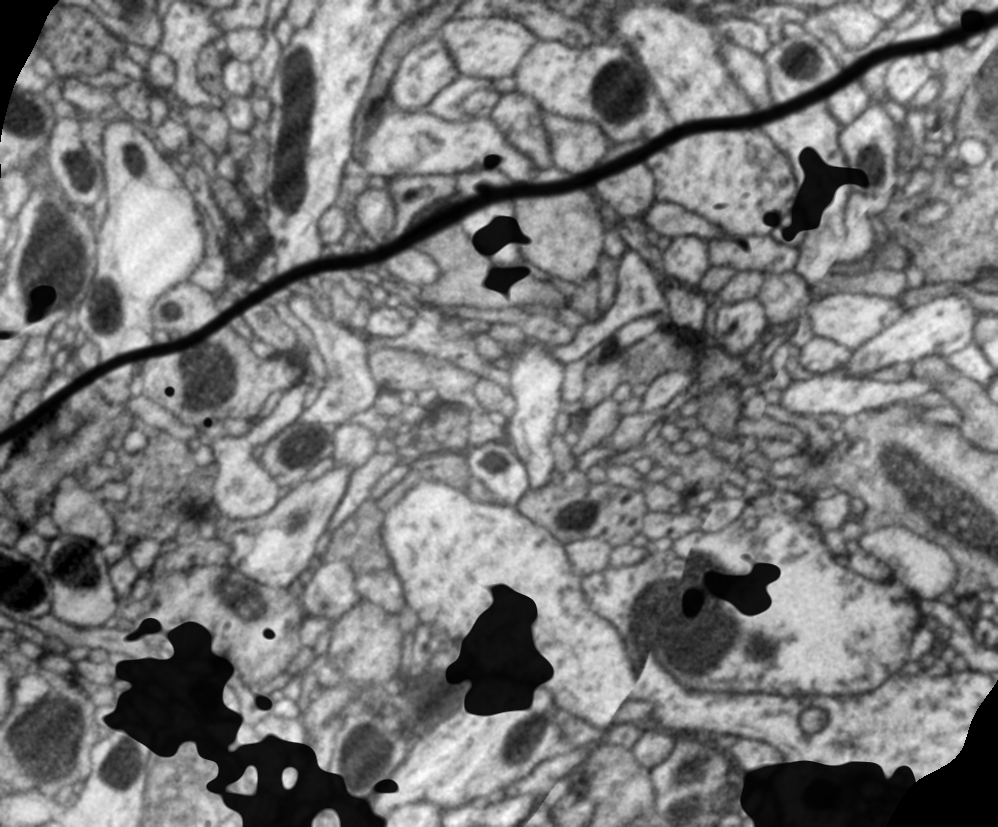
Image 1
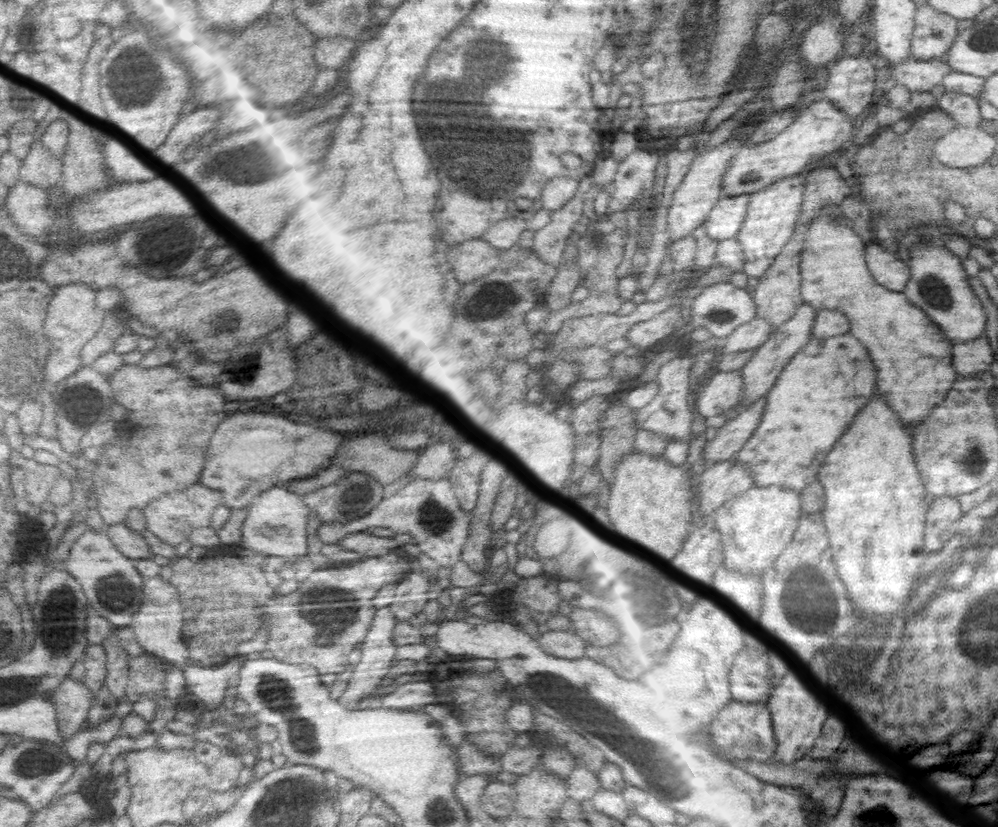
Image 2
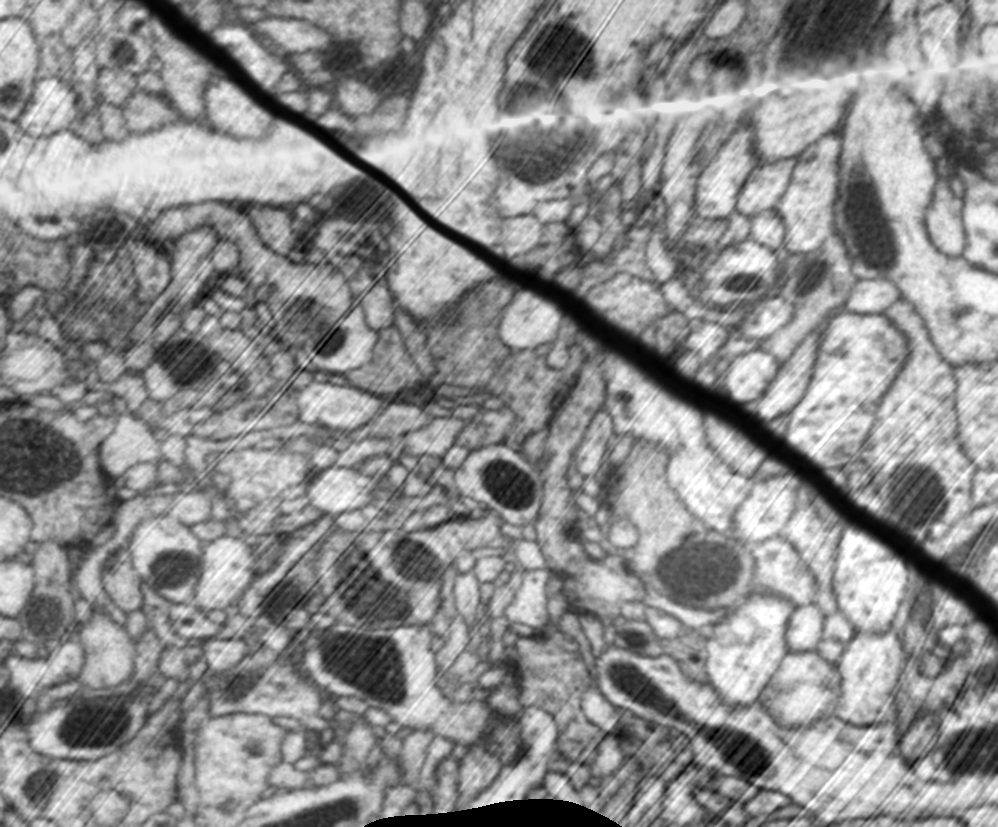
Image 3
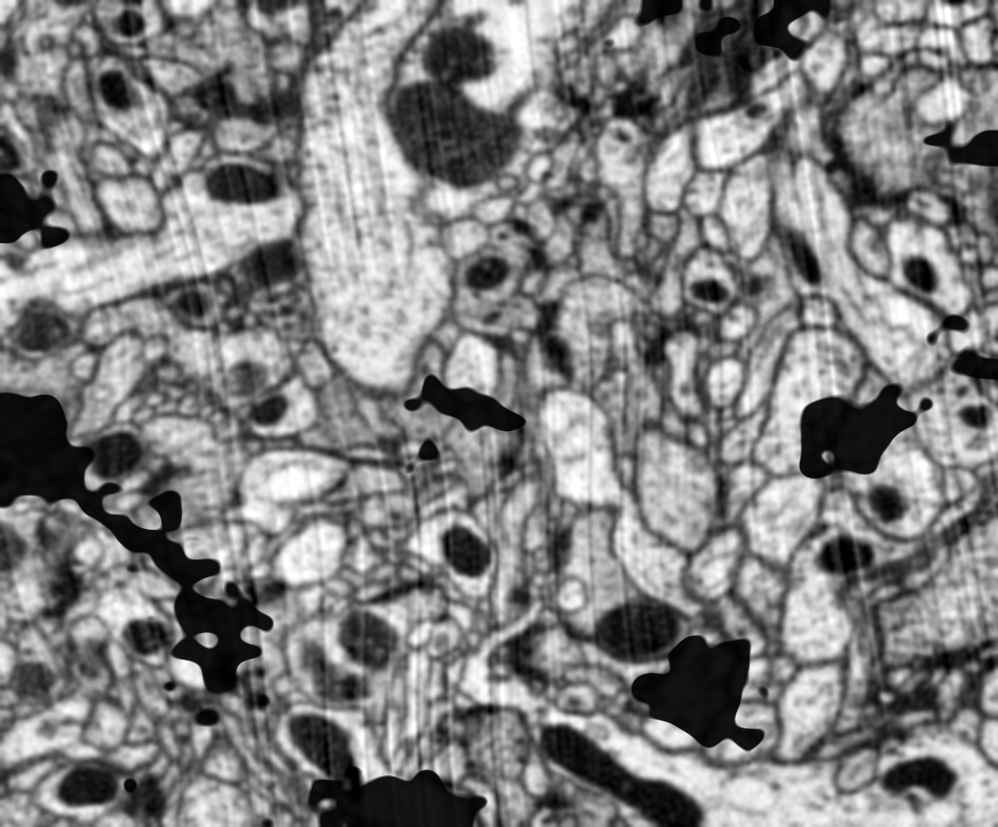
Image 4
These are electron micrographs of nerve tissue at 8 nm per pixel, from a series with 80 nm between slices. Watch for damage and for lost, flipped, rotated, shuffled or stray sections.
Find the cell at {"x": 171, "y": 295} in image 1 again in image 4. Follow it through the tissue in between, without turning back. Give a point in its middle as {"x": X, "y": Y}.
{"x": 417, "y": 666}

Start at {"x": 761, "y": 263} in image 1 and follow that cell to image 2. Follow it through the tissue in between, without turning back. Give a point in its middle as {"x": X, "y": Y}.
{"x": 771, "y": 358}

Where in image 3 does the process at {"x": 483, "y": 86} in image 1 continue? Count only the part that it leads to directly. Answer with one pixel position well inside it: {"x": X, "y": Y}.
{"x": 804, "y": 633}

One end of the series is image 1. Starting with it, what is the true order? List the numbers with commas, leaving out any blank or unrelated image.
1, 2, 4, 3

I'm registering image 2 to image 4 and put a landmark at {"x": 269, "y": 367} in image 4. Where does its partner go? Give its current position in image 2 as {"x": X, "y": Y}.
{"x": 252, "y": 312}

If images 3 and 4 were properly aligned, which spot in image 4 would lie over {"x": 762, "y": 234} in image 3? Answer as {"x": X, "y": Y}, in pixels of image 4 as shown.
{"x": 707, "y": 242}

